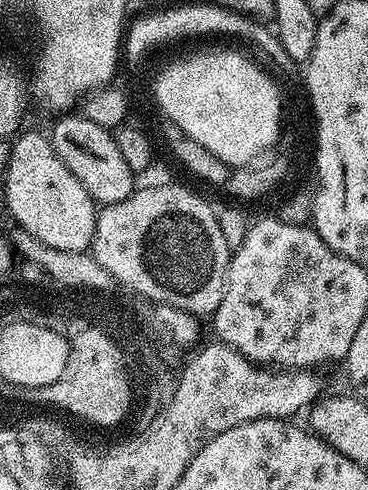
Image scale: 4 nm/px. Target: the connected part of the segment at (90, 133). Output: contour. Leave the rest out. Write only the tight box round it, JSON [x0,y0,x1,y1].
[50,114,134,205]

